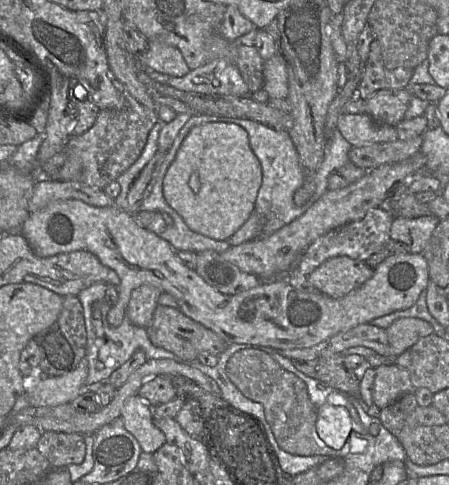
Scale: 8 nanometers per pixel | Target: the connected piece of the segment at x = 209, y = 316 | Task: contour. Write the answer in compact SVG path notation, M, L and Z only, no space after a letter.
M75 199L53 201L43 209L30 213L19 232L39 258L85 250L97 256L102 264L116 271L121 283L117 287L118 300L107 314L107 322L111 327L118 327L123 322L132 291L142 285L152 285L174 296L178 308L186 316L211 329L228 344L263 346L276 350L310 348L359 324L370 323L375 318L395 311L406 310L415 304L430 281L429 268L424 255L403 253L386 258L374 269L369 280L342 298L331 298L322 293L301 292L284 278L262 281L256 287L244 292L226 295L206 283L195 270L182 264L173 246L159 235L140 226L135 214L115 205L95 207Z

